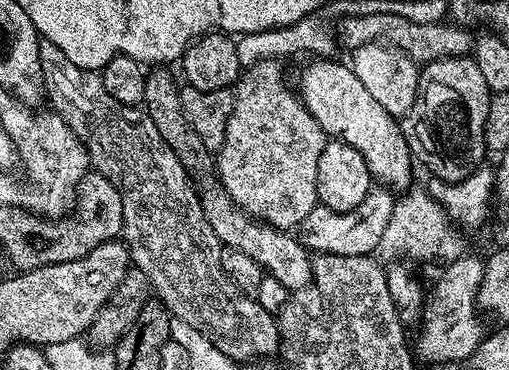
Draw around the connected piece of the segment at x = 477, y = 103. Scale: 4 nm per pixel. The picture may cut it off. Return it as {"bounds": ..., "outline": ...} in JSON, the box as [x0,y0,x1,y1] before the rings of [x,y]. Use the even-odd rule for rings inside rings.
{"bounds":[400,57,491,183],"outline":[[[451,57],[424,64],[417,81],[417,99],[406,115],[400,116],[401,132],[409,146],[409,154],[441,183],[462,183],[486,162],[485,126],[491,92],[479,65],[471,57]]]}

